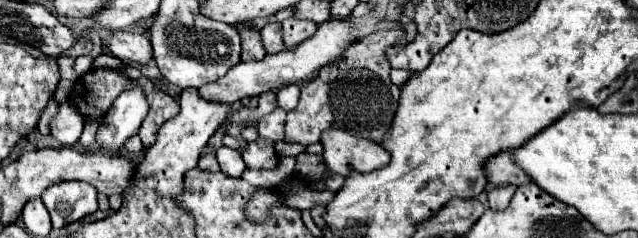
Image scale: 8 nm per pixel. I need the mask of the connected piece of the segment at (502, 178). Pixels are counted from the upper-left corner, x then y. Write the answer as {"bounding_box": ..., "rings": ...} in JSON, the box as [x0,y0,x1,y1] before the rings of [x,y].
{"bounding_box":[482,152,530,186],"rings":[[[498,152],[486,158],[482,170],[486,174],[486,180],[494,186],[504,186],[504,184],[520,186],[520,184],[530,182],[530,178],[520,168],[516,168],[516,164],[512,164],[508,152]]]}

